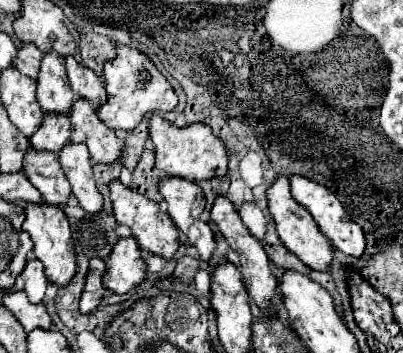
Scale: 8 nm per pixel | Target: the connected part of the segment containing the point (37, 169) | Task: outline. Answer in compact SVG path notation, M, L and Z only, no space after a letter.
M30 148L24 158L24 174L42 192L46 204L64 206L72 198L70 182L66 180L56 154Z

